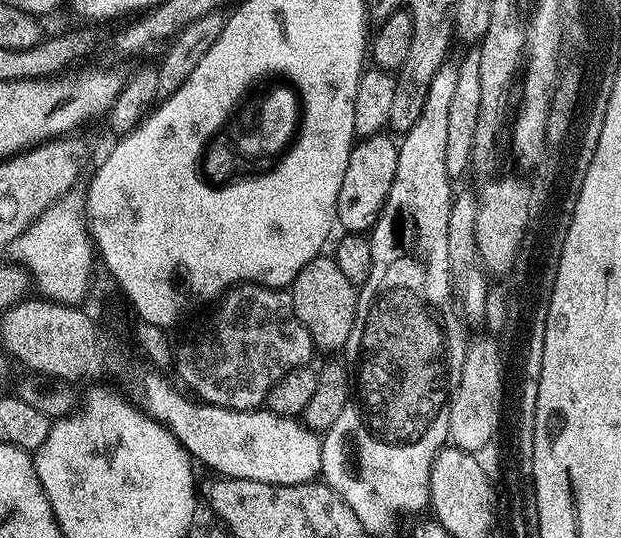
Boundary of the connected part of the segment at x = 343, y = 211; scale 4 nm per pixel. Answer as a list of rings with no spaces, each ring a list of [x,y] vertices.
[[[385,132],[372,134],[370,138],[362,138],[354,145],[351,156],[347,160],[347,172],[343,172],[343,184],[339,184],[337,222],[342,231],[372,231],[377,217],[381,214],[383,204],[391,192],[391,184],[395,180],[397,163],[398,143],[392,142],[388,136],[390,137]]]

